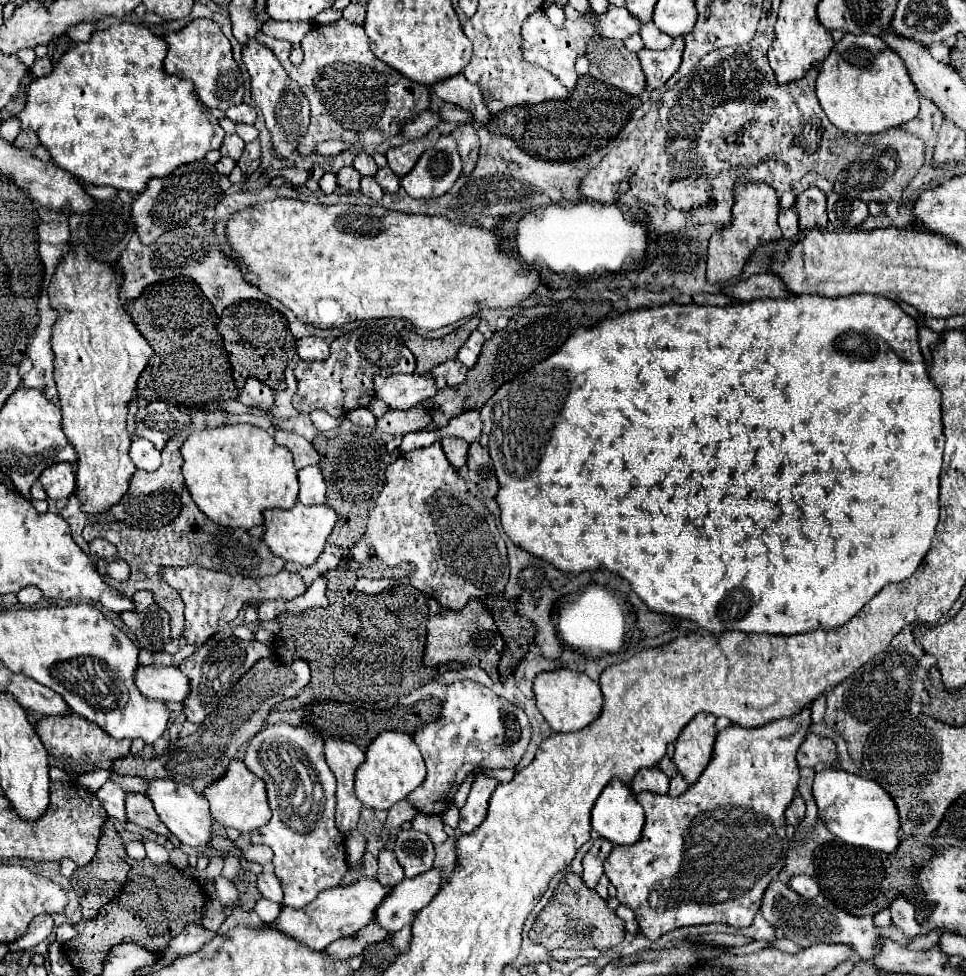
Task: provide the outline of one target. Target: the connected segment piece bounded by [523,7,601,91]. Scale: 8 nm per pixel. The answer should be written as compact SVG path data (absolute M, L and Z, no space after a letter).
M589 7L585 11L585 15L589 15L591 19L565 19L563 27L555 27L549 17L545 15L545 11L537 11L533 13L525 23L523 23L523 55L529 63L535 63L535 65L541 65L545 67L547 71L551 71L569 91L575 89L575 83L579 79L577 71L575 71L575 61L577 57L585 55L587 53L587 45L595 39L601 37L601 33L597 31L597 25L593 21L595 17L595 11Z

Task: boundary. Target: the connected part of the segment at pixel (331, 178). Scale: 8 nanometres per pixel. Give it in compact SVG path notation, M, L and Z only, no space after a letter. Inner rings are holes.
M327 171L327 173L321 177L319 185L321 185L321 191L323 191L323 193L327 193L327 195L333 193L333 191L337 189L337 175L331 173L331 171Z

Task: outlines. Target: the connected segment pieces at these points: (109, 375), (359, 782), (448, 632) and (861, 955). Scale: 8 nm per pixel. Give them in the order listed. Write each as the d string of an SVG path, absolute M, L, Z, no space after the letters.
M79 243L77 247L73 247L73 251L63 255L49 283L51 307L57 311L57 321L51 329L51 349L55 355L53 379L63 413L63 431L79 457L75 495L81 503L81 511L87 515L105 513L113 505L117 505L129 487L129 479L137 471L137 467L129 459L131 435L127 433L127 415L129 403L135 399L137 379L153 357L153 349L137 331L131 317L121 305L121 275L123 273L119 265L95 261Z
M385 731L367 749L365 763L355 775L355 793L365 807L391 809L425 781L425 761L419 747L407 733Z
M429 599L431 615L427 619L427 639L425 639L425 665L441 665L447 661L457 661L463 665L479 665L485 669L491 679L499 679L497 663L503 653L505 641L501 639L501 633L497 631L497 625L493 623L493 615L489 615L489 609L485 607L483 599L471 599L463 609L453 611L439 605L435 599Z
M773 881L765 895L761 905L763 917L773 923L787 939L795 941L799 947L811 947L815 943L847 943L853 945L857 951L857 959L869 959L873 953L881 947L881 941L885 939L879 929L873 923L873 917L855 917L839 907L835 907L827 897L817 895L815 899L805 899L797 895L793 889L787 887L783 881Z

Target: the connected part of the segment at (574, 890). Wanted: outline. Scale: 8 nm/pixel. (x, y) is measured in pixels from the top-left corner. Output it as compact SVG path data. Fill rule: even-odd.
M565 873L565 879L557 885L553 897L531 927L529 937L533 943L541 943L545 947L575 947L579 943L585 943L585 947L605 949L615 947L623 941L625 925L607 905L607 901L597 895L597 891L585 887L579 875Z

